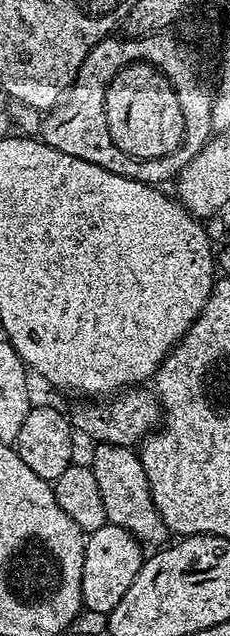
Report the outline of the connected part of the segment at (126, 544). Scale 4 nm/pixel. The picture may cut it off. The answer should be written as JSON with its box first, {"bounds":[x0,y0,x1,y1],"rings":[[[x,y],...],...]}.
{"bounds":[81,524,145,615],"rings":[[[110,524],[97,528],[97,532],[86,535],[85,568],[81,580],[81,596],[86,609],[103,612],[107,615],[117,608],[121,596],[129,592],[129,584],[137,580],[137,572],[141,572],[145,561],[144,543],[125,532],[125,528],[117,528]]]}

